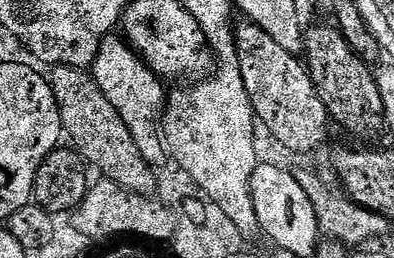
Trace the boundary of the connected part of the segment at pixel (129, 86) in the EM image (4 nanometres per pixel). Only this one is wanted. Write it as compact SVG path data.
M115 33L105 35L100 43L100 53L92 65L91 74L101 92L123 117L124 123L129 127L137 143L143 145L154 137L155 131L157 135L158 112L166 106L167 88L165 89L166 84L157 72L151 70L148 64L132 51L122 36L119 38L116 35Z

